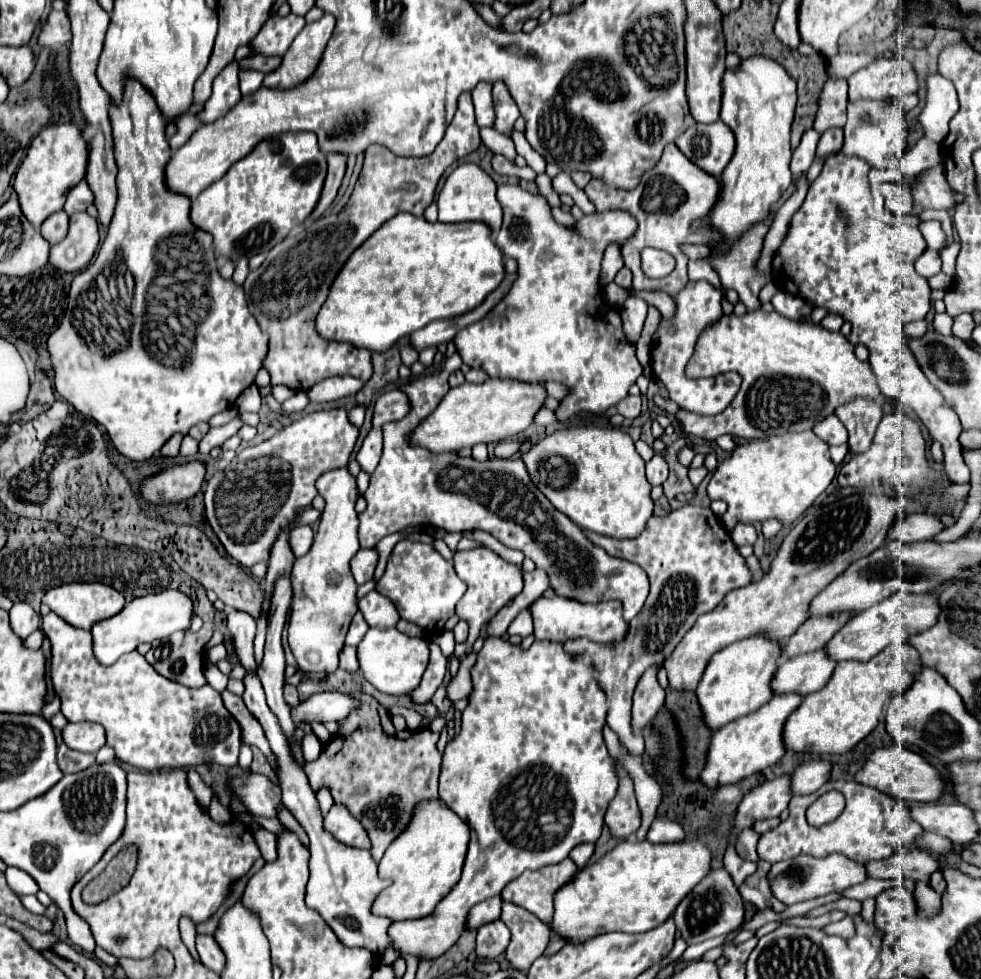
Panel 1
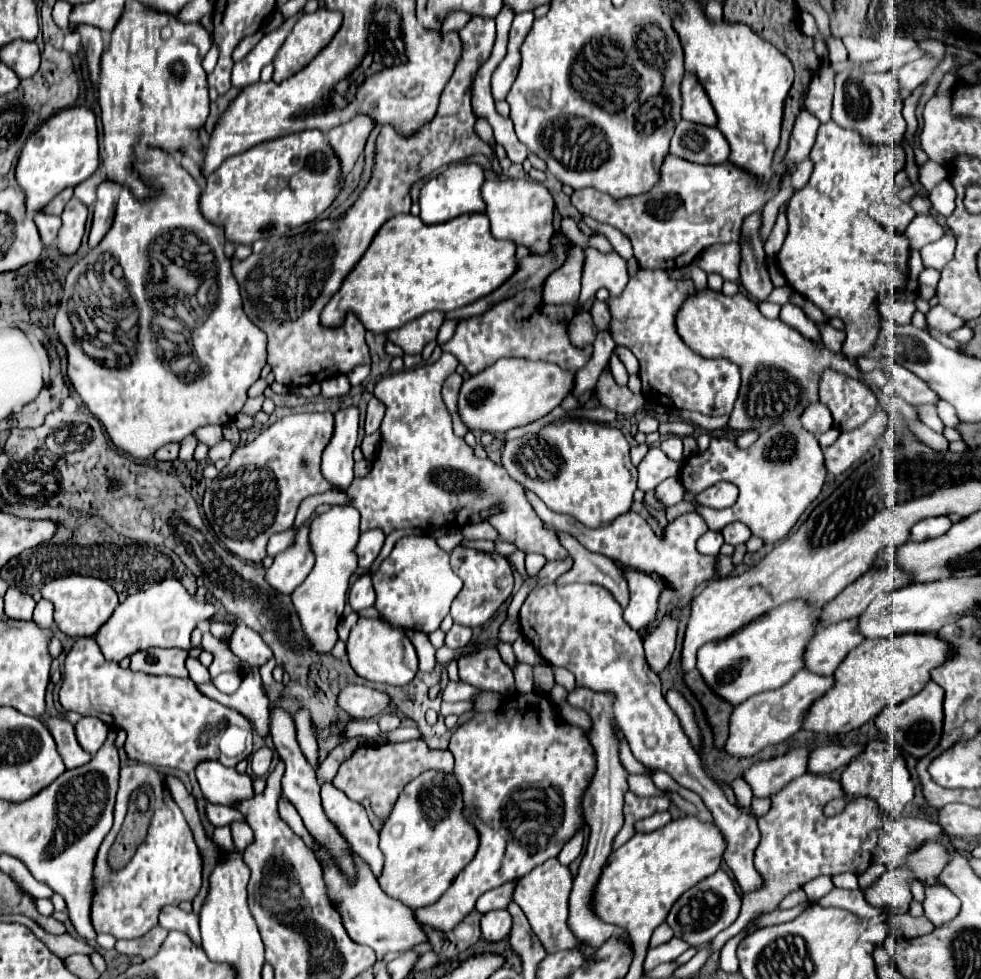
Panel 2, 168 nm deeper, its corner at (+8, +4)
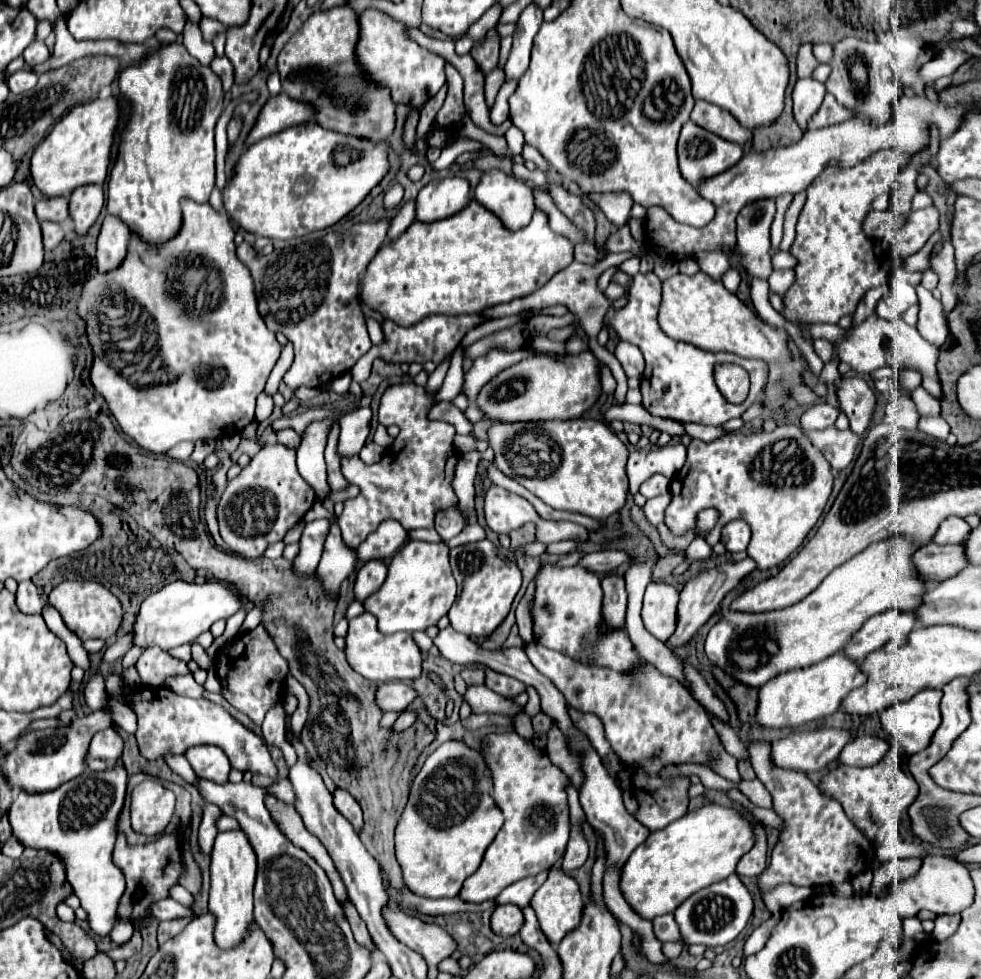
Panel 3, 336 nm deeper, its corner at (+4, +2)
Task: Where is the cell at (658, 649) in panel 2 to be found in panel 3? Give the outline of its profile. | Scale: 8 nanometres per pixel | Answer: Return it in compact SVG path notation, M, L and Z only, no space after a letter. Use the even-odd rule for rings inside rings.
M745 558L741 562L733 562L733 564L719 564L717 568L711 568L707 572L701 572L699 576L695 576L691 582L685 584L681 598L679 598L679 606L677 606L677 628L675 632L669 636L669 640L665 642L671 650L687 644L691 640L691 636L709 620L709 616L715 612L715 608L719 606L719 602L723 600L723 596L733 590L743 576L747 576L751 570L755 568L753 558Z

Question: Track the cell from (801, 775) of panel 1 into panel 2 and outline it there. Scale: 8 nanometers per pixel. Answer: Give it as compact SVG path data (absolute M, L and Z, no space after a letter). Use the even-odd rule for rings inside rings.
M829 744L815 748L809 758L809 772L811 774L829 774L837 768L847 766L857 754L863 752L865 746L853 744L853 746L843 746L843 744Z

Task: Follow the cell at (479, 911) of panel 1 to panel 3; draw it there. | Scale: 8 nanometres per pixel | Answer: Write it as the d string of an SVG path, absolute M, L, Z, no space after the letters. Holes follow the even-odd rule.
M541 872L533 878L525 878L525 880L517 880L511 886L507 886L497 898L495 898L495 906L501 904L515 904L519 908L525 908L531 900L531 896L537 892L537 888L545 882L547 872Z

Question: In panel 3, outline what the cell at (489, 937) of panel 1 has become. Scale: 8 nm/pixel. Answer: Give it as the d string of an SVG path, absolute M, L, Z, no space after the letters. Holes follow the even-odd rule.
M497 906L491 914L491 930L497 934L497 936L513 936L519 932L523 924L523 914L521 914L521 908L519 906Z

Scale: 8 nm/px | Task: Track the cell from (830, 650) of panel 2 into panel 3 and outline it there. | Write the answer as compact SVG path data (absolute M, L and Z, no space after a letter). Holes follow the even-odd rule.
M887 610L871 616L847 642L845 656L851 662L861 662L871 650L877 650L885 642L895 640L897 644L905 644L907 634L915 628L915 612Z

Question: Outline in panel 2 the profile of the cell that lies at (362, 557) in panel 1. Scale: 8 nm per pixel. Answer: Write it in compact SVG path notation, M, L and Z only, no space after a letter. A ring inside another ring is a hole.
M375 528L375 530L367 530L367 532L361 532L361 540L357 544L357 556L359 556L359 568L367 570L375 558L379 556L381 548L383 548L383 542L385 542L385 534Z

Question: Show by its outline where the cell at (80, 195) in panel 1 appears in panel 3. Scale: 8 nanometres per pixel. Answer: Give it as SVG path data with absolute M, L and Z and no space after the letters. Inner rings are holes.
M41 198L35 204L35 214L39 222L43 220L53 220L53 222L63 222L67 214L67 198Z

